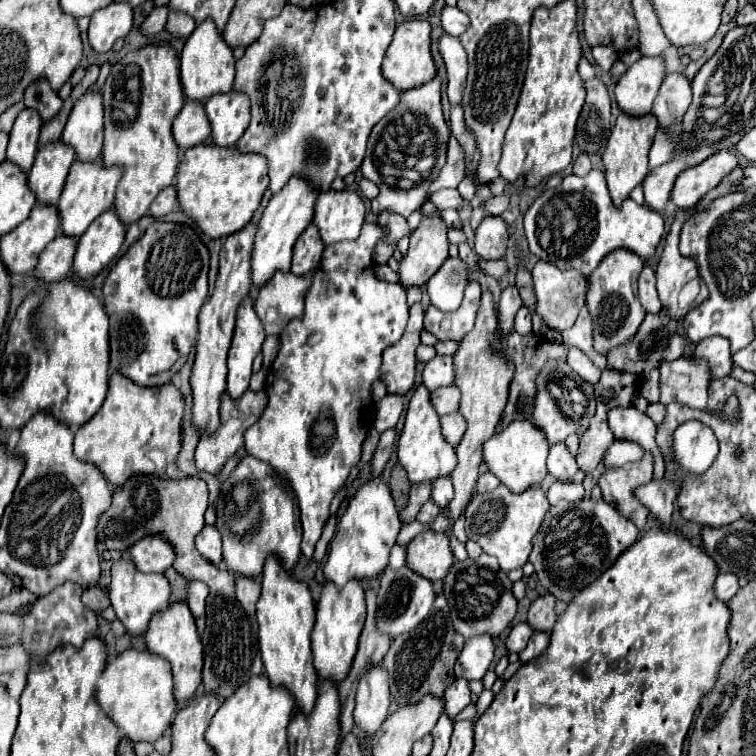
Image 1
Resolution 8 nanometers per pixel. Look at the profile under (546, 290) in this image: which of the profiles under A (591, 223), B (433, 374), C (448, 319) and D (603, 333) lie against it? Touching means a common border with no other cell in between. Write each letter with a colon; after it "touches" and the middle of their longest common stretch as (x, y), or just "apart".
A: touches (562, 268)
B: apart
C: apart
D: touches (585, 291)

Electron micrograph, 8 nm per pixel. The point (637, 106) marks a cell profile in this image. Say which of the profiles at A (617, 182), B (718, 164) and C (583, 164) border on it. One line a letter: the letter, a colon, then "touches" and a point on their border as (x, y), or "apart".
A: touches (634, 115)
B: apart
C: apart

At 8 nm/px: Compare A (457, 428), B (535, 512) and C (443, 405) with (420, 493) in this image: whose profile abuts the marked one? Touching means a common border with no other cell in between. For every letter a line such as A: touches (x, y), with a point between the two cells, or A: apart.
A: apart
B: apart
C: apart

